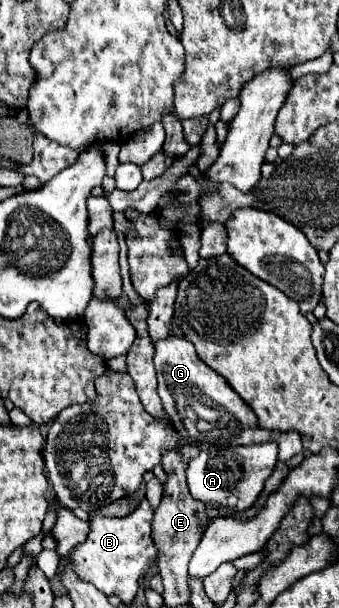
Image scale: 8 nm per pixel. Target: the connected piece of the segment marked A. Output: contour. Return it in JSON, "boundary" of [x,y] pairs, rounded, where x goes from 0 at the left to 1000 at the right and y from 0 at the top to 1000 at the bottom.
{"boundary":[[[743,730],[696,737],[614,737],[596,740],[549,773],[560,813],[602,826],[637,829],[655,842],[720,842],[767,816],[785,786],[802,780],[820,757],[820,730]]]}

